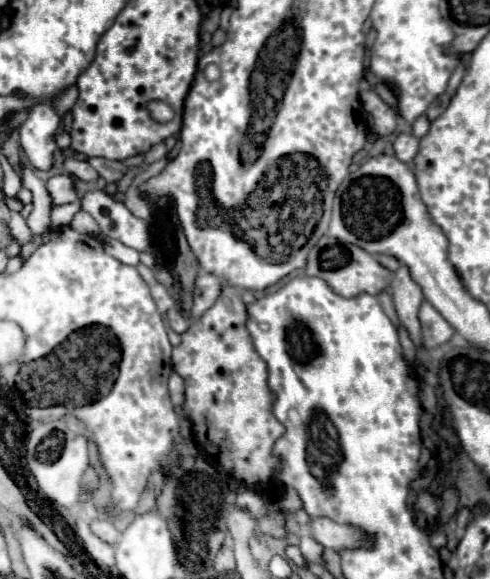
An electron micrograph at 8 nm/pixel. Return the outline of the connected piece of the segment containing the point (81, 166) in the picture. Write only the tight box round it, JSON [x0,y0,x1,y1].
[63,158,97,182]

